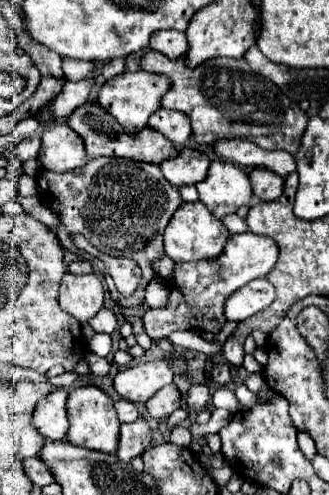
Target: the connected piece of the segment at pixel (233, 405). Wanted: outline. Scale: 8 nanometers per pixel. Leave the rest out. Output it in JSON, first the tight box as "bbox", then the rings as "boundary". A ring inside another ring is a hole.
{"bbox":[212,388,238,414],"boundary":[[[218,388],[212,396],[212,402],[214,402],[216,408],[226,408],[232,414],[238,410],[238,400],[236,400],[236,396],[230,388]]]}

